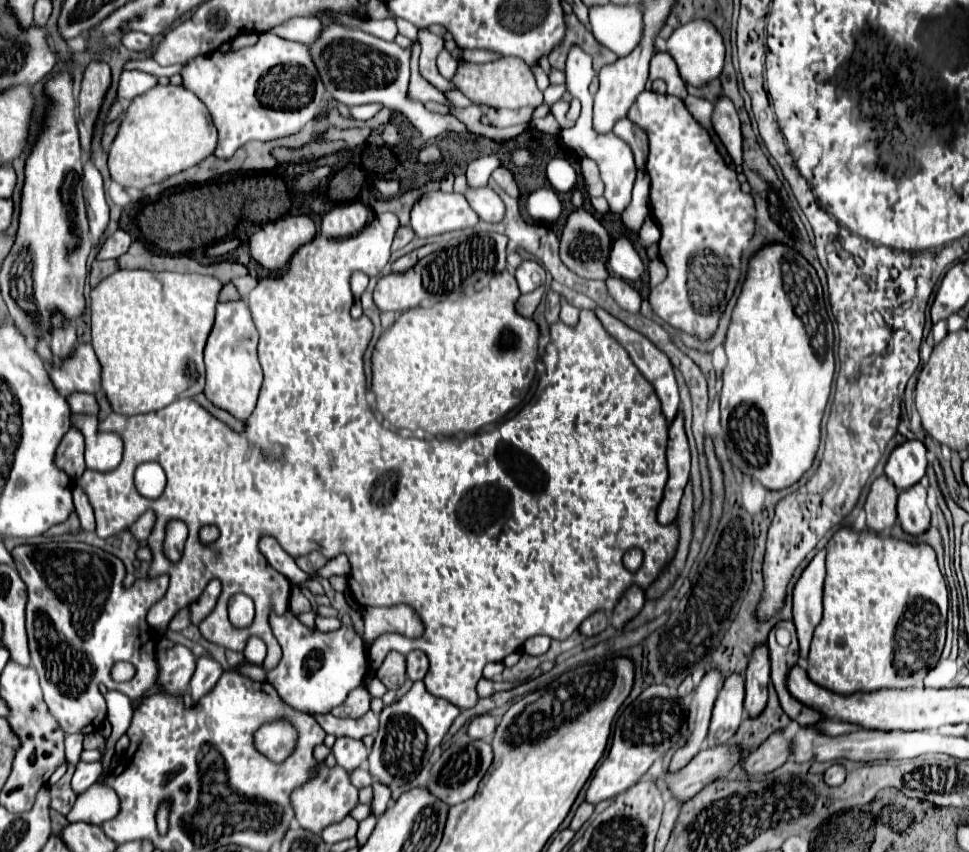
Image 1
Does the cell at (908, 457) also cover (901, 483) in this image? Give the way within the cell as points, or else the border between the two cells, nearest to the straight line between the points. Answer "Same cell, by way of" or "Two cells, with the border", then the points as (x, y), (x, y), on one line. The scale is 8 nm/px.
Same cell, by way of (902, 482)

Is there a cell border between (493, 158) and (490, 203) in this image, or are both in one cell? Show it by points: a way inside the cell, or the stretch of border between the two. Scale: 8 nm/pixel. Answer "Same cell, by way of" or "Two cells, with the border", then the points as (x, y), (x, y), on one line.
Two cells, with the border (464, 173), (466, 174), (469, 186), (478, 188), (485, 187), (487, 184), (490, 184)

